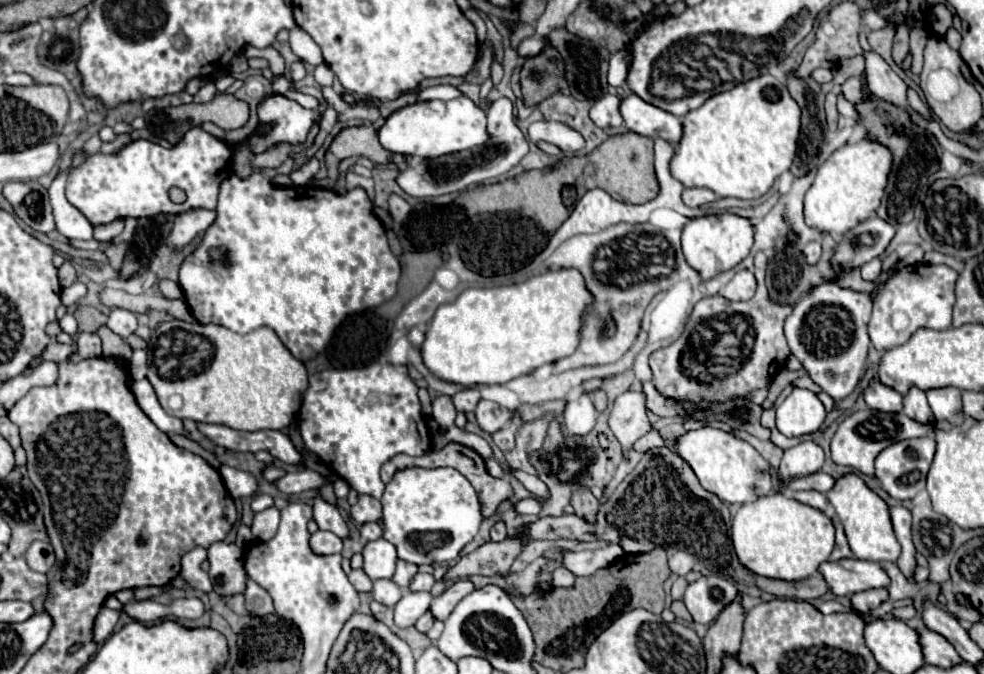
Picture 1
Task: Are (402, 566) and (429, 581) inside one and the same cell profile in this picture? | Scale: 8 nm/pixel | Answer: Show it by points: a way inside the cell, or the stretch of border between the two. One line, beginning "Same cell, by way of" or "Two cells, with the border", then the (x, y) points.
Two cells, with the border (408, 589), (411, 586), (411, 583), (413, 582), (415, 575), (420, 570)

